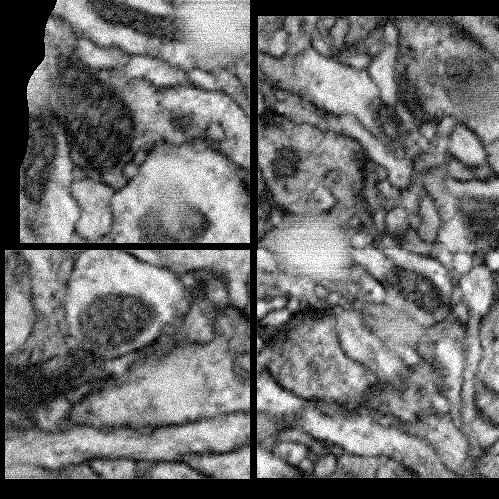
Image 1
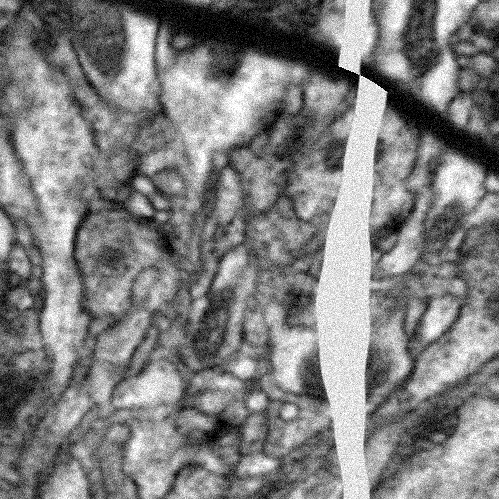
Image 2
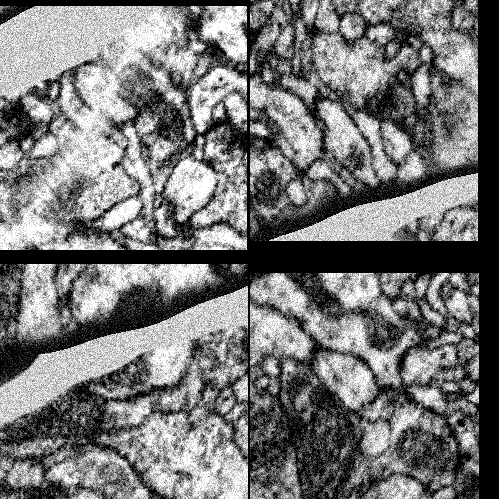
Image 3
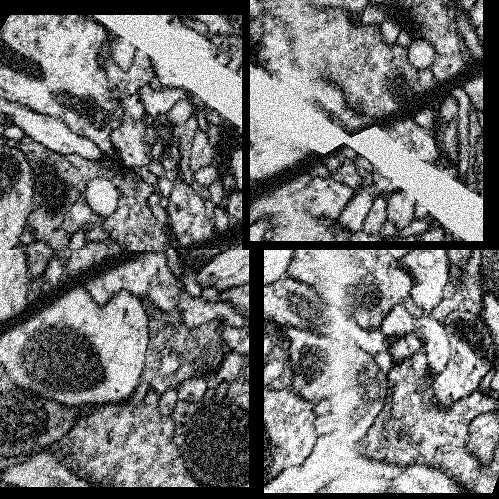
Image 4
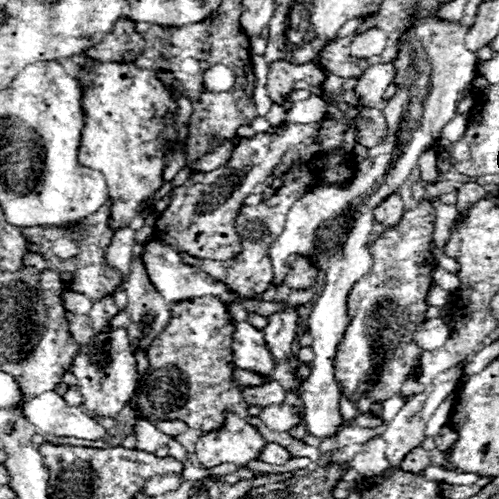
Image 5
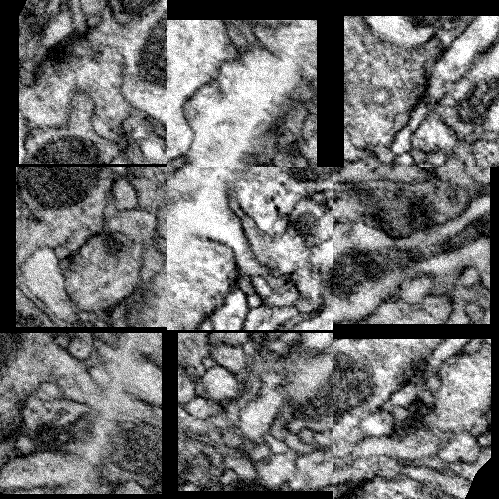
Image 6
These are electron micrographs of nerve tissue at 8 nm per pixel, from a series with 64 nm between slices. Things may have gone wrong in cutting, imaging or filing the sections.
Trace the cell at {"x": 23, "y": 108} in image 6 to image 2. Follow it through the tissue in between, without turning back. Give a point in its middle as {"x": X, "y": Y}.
{"x": 62, "y": 159}

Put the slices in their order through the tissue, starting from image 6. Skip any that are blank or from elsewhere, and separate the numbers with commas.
6, 5, 4, 3, 2, 1

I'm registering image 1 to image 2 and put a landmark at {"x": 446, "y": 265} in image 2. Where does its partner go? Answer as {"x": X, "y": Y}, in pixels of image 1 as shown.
{"x": 423, "y": 129}

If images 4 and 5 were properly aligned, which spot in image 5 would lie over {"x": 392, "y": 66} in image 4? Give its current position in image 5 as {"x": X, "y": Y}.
{"x": 402, "y": 312}

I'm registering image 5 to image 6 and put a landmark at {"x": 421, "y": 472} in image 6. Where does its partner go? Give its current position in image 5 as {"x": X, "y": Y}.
{"x": 498, "y": 346}

